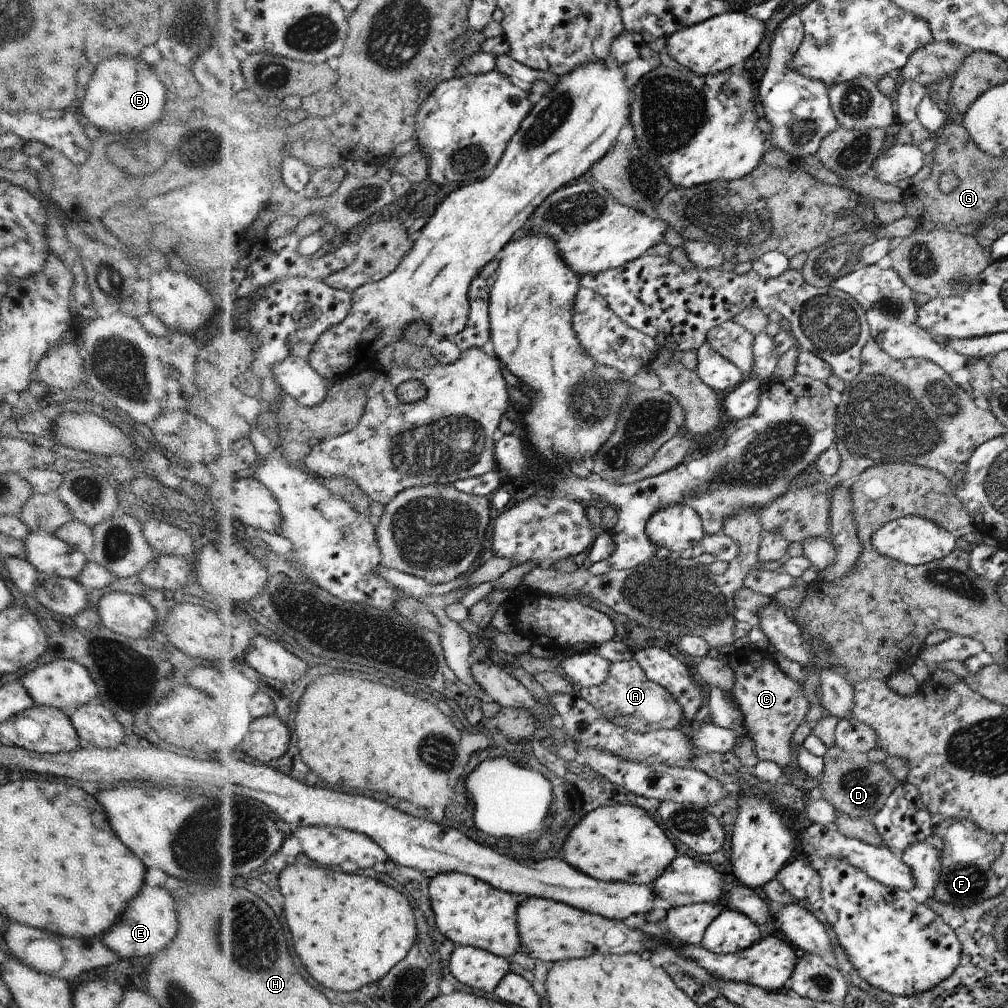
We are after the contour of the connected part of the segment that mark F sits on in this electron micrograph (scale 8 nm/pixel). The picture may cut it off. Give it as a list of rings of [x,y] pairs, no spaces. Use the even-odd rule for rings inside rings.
[[[947,846],[941,852],[940,864],[941,864],[941,876],[938,881],[938,886],[933,892],[933,897],[938,902],[944,902],[944,904],[950,904],[950,906],[958,906],[958,908],[966,908],[966,906],[972,906],[976,902],[982,902],[982,900],[988,900],[1000,892],[1000,884],[998,884],[999,877],[992,868],[992,862],[996,860],[996,854],[990,850],[983,858],[972,860],[971,862],[954,862],[950,855]]]

